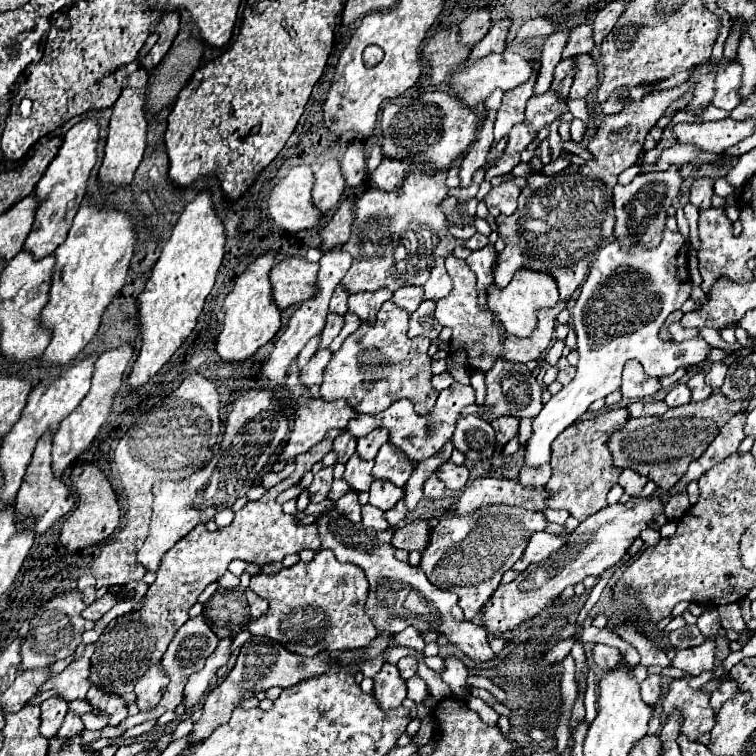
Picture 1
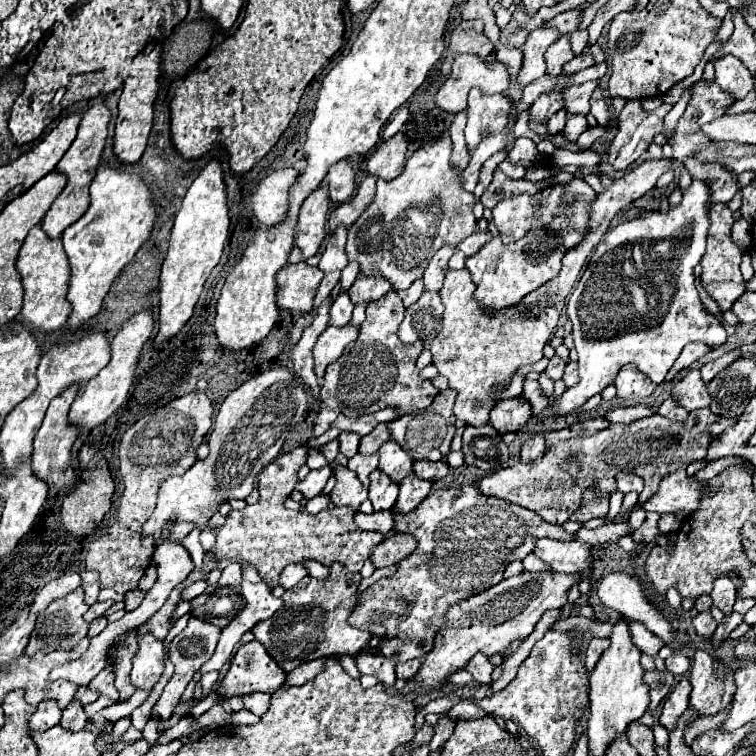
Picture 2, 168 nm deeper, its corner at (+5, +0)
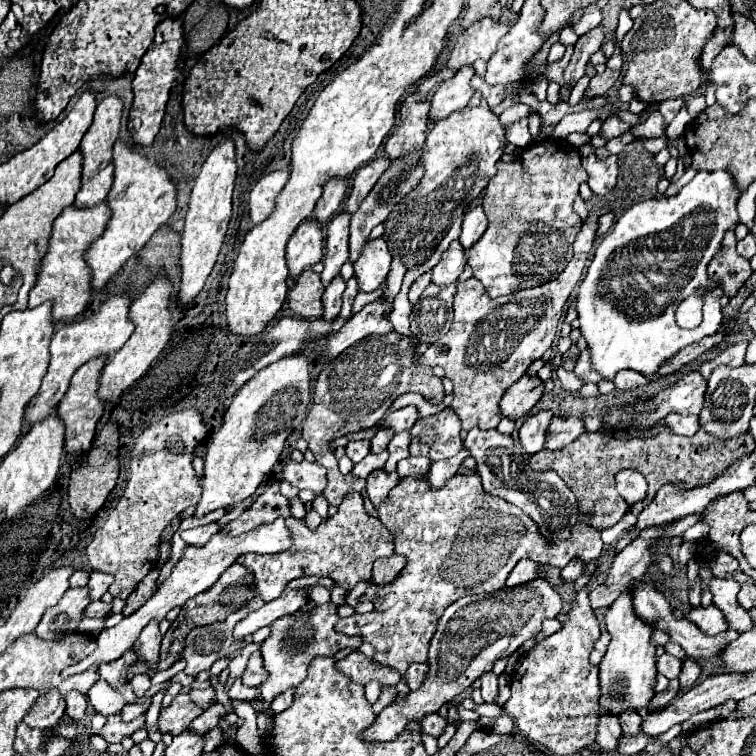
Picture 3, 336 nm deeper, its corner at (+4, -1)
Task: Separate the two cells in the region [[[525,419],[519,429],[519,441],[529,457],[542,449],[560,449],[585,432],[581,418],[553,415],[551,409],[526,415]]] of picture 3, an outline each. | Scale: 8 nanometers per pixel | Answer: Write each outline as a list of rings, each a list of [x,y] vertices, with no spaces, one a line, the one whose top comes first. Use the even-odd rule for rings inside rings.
[[[551,409],[540,410],[536,414],[525,416],[524,424],[519,429],[520,444],[529,457],[545,449],[546,430],[552,421]]]
[[[553,415],[546,430],[545,449],[560,449],[580,437],[583,432],[585,432],[584,421],[581,418]]]

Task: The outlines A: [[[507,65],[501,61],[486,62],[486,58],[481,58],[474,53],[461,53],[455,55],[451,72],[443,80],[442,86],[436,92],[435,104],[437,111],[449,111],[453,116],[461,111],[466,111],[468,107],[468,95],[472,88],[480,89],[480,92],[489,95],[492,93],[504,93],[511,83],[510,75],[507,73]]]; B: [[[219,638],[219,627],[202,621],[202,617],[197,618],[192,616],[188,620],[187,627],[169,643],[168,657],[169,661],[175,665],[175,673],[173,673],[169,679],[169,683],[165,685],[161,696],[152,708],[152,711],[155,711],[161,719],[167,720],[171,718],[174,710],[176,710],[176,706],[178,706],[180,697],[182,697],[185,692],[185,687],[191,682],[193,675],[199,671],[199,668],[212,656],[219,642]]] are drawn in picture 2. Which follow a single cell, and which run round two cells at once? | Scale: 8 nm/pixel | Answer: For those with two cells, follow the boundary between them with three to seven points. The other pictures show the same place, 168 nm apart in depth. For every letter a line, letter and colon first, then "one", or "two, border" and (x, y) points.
A: one
B: one

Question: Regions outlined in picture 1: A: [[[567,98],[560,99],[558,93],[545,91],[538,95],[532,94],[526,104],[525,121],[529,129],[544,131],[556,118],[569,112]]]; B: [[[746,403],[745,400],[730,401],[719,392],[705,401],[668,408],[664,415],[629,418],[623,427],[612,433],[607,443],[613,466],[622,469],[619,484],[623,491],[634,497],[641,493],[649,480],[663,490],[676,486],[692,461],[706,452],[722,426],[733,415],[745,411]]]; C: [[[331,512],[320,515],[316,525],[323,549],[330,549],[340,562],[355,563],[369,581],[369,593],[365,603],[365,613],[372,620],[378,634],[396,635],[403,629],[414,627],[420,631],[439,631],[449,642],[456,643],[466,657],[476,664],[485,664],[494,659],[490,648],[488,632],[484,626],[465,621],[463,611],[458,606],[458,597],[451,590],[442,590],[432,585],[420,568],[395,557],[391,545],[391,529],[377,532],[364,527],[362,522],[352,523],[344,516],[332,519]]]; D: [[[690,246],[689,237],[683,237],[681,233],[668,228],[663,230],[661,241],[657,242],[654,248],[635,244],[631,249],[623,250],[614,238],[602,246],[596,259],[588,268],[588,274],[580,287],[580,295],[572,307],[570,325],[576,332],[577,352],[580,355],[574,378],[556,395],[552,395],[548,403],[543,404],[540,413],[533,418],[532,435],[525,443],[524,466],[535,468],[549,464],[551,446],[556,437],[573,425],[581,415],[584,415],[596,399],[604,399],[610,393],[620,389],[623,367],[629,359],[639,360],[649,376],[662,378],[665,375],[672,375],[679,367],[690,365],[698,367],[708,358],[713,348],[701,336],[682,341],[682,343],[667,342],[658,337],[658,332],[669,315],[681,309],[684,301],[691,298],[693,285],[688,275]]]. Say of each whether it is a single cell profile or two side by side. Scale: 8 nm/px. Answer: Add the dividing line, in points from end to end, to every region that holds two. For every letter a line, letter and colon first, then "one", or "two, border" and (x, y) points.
A: one
B: two, border (622, 470), (627, 467), (631, 468), (649, 479)
C: one
D: one

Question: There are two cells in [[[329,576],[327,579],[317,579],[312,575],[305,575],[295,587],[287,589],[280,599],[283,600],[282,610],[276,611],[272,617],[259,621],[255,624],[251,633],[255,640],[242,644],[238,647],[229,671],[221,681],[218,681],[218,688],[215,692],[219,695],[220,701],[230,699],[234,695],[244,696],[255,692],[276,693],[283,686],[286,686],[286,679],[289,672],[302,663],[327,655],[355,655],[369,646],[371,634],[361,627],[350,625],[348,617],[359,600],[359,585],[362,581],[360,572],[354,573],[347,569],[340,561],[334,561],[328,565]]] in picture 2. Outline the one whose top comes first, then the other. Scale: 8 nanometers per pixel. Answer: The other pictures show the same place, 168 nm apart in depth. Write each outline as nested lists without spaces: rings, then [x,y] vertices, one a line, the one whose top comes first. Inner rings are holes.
[[[334,561],[328,565],[329,576],[327,579],[317,579],[312,575],[305,575],[295,587],[287,589],[280,599],[283,600],[282,610],[276,611],[272,617],[259,621],[255,624],[251,633],[255,635],[255,640],[260,641],[275,662],[288,674],[295,667],[299,667],[302,663],[307,663],[312,659],[324,657],[327,655],[355,655],[369,646],[371,634],[361,627],[350,625],[348,617],[352,609],[359,600],[359,585],[362,581],[360,572],[354,573],[347,569],[340,561]]]
[[[253,640],[238,647],[231,661],[229,671],[221,681],[218,681],[218,688],[215,692],[221,697],[220,701],[230,699],[234,695],[244,696],[255,692],[273,694],[286,686],[287,675],[286,671],[275,662],[275,659],[263,647],[262,643]]]

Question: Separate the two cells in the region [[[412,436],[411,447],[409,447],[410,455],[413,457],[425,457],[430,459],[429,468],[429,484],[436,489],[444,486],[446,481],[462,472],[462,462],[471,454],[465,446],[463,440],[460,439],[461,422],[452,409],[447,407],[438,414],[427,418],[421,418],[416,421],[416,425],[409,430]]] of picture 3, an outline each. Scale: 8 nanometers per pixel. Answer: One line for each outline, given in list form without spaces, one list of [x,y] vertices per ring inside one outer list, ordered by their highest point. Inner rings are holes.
[[[449,407],[416,421],[409,432],[412,436],[410,455],[425,457],[431,462],[452,458],[463,446],[461,422]]]
[[[462,446],[460,452],[456,453],[452,458],[431,462],[428,473],[429,484],[436,489],[444,486],[446,481],[455,474],[462,472],[462,462],[470,455],[470,451],[465,446]]]

